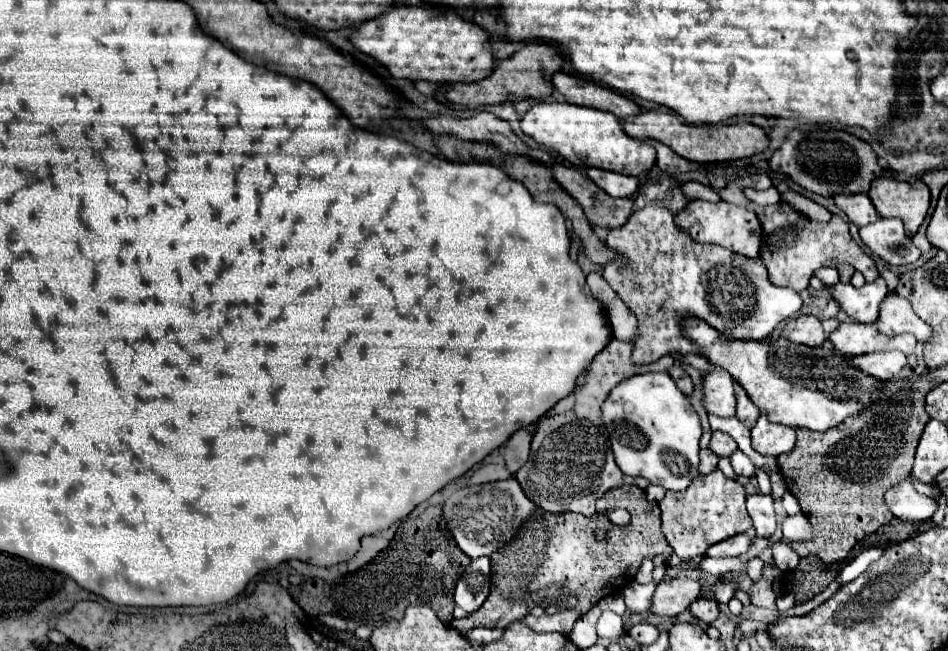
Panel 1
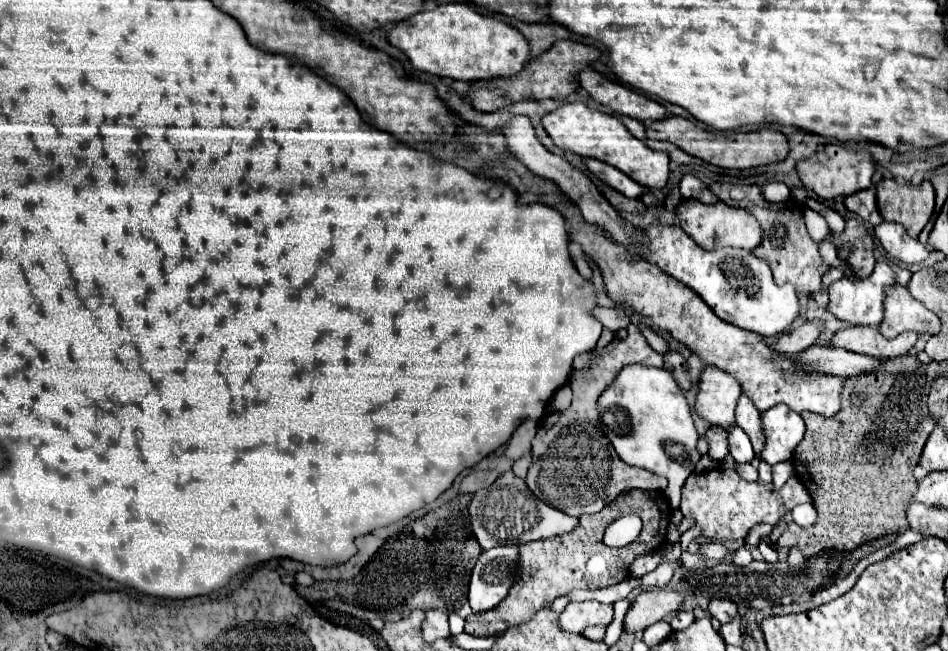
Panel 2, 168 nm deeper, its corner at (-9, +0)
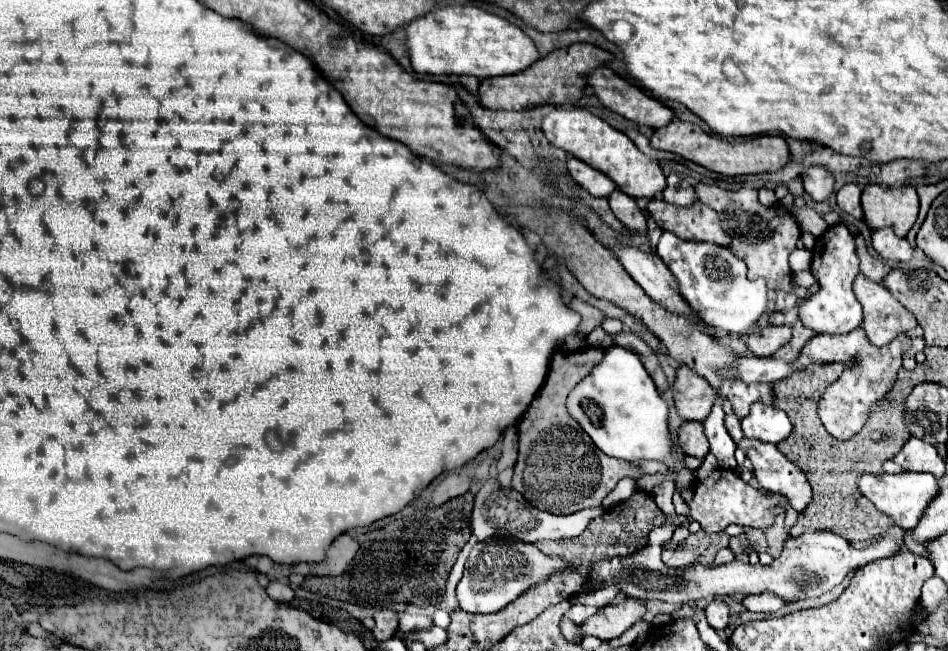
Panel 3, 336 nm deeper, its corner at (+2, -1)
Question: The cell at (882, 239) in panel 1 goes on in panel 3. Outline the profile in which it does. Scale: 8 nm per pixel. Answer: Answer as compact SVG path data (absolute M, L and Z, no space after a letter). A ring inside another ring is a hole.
M891 228L873 230L873 248L885 260L901 260L907 262L913 256L913 248L905 238L899 238Z

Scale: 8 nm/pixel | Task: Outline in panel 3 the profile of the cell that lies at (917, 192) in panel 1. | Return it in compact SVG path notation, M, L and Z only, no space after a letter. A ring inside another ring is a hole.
M869 184L861 196L865 224L873 230L891 226L897 236L905 236L917 220L919 198L913 186L883 188Z

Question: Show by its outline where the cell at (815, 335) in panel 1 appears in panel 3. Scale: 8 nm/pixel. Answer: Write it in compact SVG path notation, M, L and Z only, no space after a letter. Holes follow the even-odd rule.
M765 326L747 336L747 348L755 356L771 356L777 348L787 344L791 338L789 326Z

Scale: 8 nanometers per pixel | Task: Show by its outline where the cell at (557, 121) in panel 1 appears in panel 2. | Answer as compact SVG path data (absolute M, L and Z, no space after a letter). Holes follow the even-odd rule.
M564 103L556 111L544 115L542 125L544 125L546 133L550 135L550 139L554 141L554 145L558 145L560 149L572 151L580 157L592 157L592 159L604 161L604 163L620 169L622 173L626 173L628 177L632 177L634 181L638 181L644 187L662 189L668 181L668 173L670 173L668 171L668 153L652 151L650 147L646 147L614 115L606 115L598 109L590 109L584 103Z

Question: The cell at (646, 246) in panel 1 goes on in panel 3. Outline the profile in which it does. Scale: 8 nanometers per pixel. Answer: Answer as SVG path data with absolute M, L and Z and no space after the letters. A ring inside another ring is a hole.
M663 232L657 254L679 280L679 290L689 306L715 328L725 332L747 334L767 308L767 284L763 278L749 280L747 266L731 254L727 246L711 242L687 242L671 232Z

